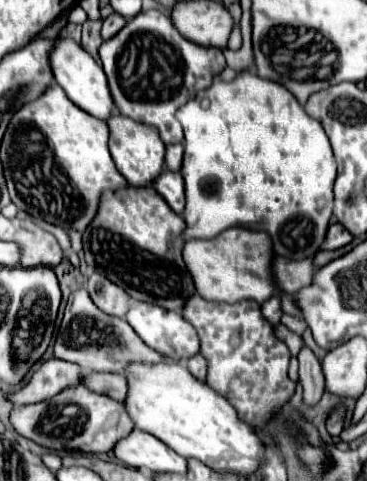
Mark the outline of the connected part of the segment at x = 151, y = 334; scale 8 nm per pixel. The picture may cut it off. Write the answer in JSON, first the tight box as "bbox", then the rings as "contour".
{"bbox":[125,300,199,360],"contour":[[[133,300],[129,306],[129,312],[125,316],[125,320],[131,324],[131,328],[143,338],[143,342],[147,346],[151,346],[153,350],[173,358],[173,360],[187,360],[193,354],[199,352],[199,338],[197,338],[197,330],[193,330],[193,326],[179,314],[173,310],[165,310],[161,306],[153,306],[147,302],[137,302]]]}

